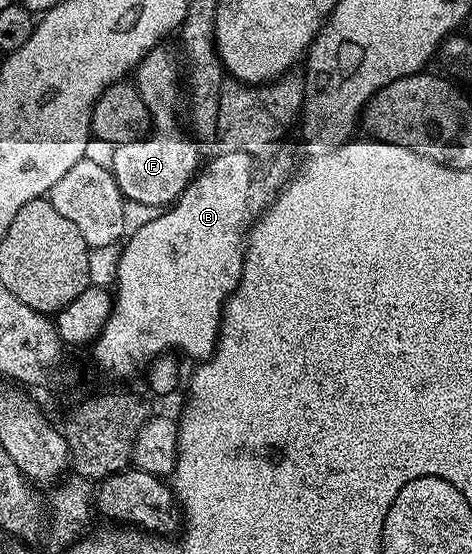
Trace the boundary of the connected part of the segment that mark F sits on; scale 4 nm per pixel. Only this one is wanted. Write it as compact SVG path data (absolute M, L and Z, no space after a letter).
M157 45L134 68L135 75L134 84L148 110L150 130L139 139L117 146L110 170L127 202L164 209L175 203L196 177L202 166L201 148L182 126L181 116L180 119L176 116L176 102L182 99L182 67L177 52L175 55L164 45Z

